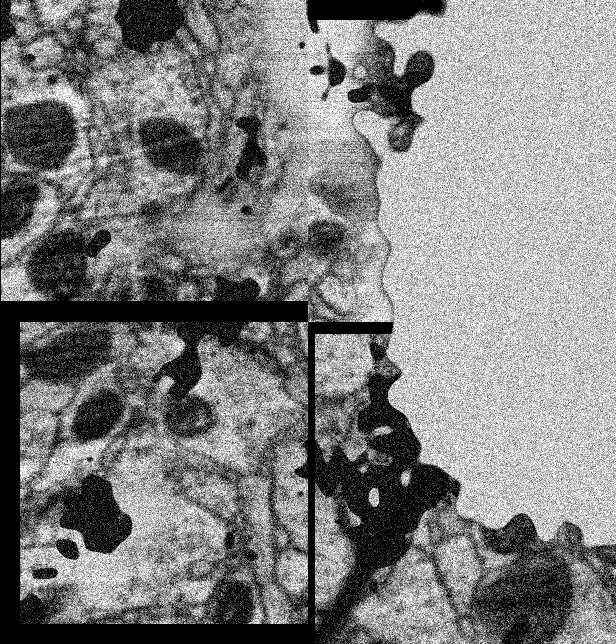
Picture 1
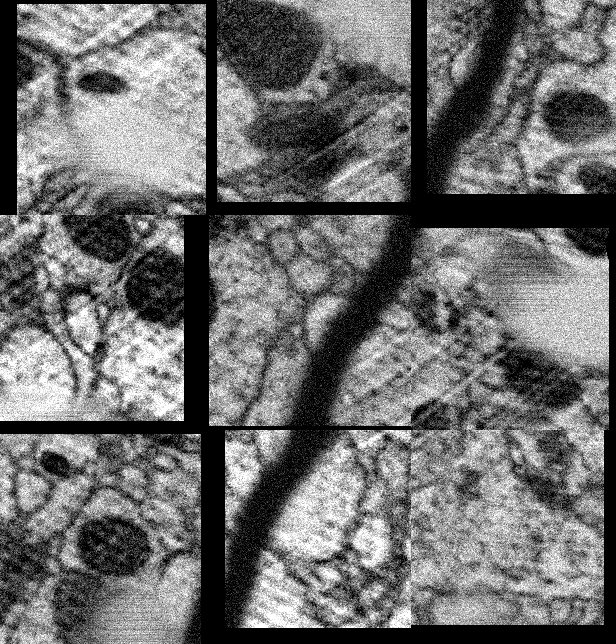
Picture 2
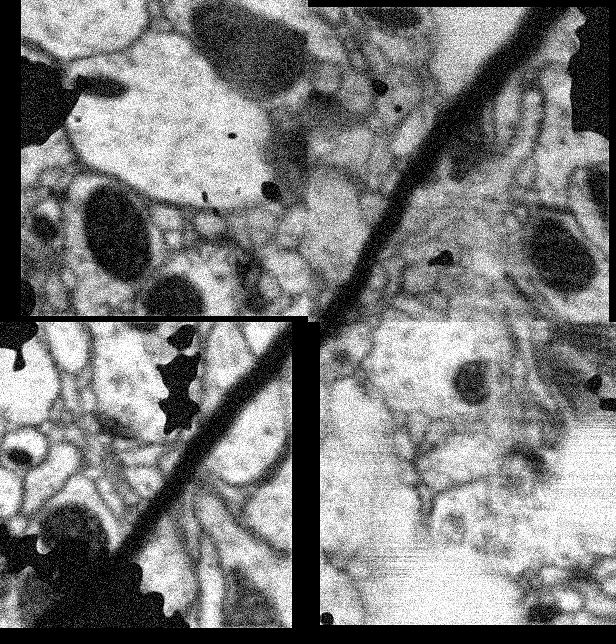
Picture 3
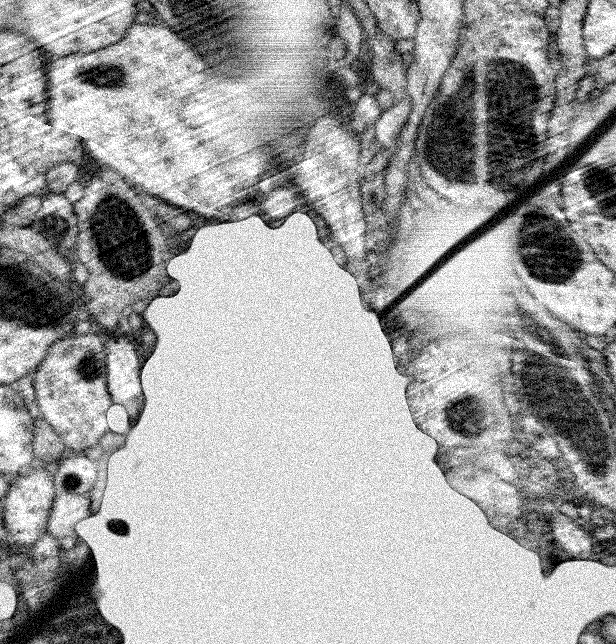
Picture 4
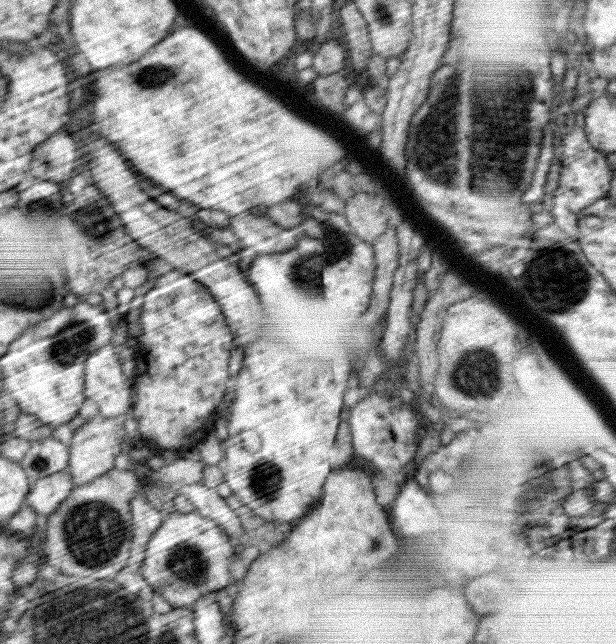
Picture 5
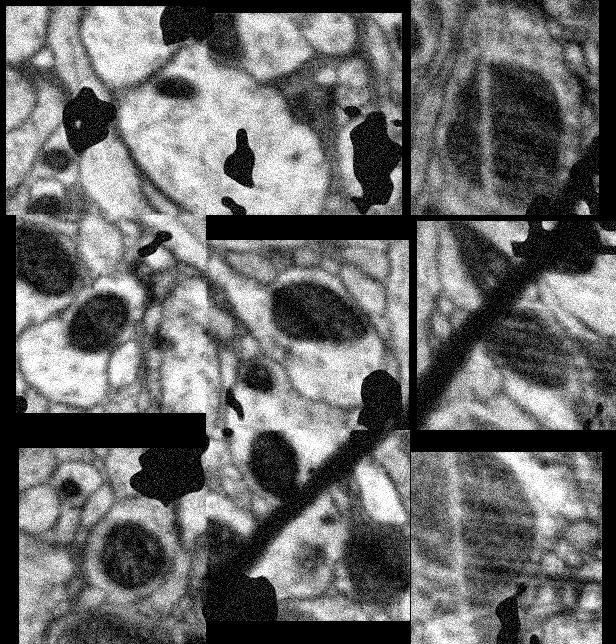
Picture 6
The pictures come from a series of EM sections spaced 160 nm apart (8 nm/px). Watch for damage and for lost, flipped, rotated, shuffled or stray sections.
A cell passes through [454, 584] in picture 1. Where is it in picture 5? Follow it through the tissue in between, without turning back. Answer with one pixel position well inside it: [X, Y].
[188, 557]

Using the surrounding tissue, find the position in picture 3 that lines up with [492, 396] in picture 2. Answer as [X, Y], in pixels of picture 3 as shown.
[535, 351]

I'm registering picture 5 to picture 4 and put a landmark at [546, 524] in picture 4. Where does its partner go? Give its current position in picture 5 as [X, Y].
[557, 492]

